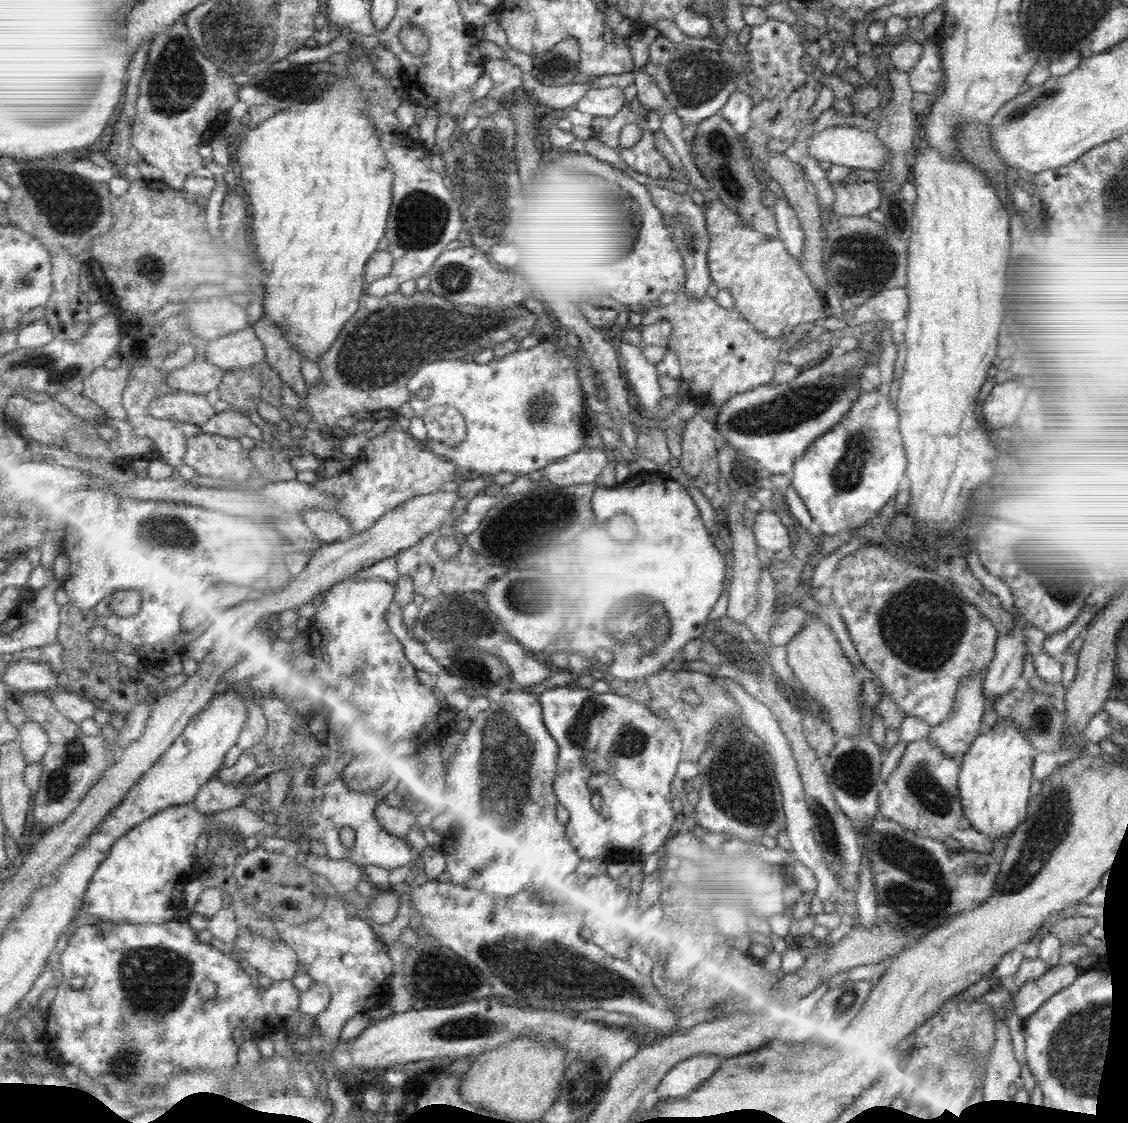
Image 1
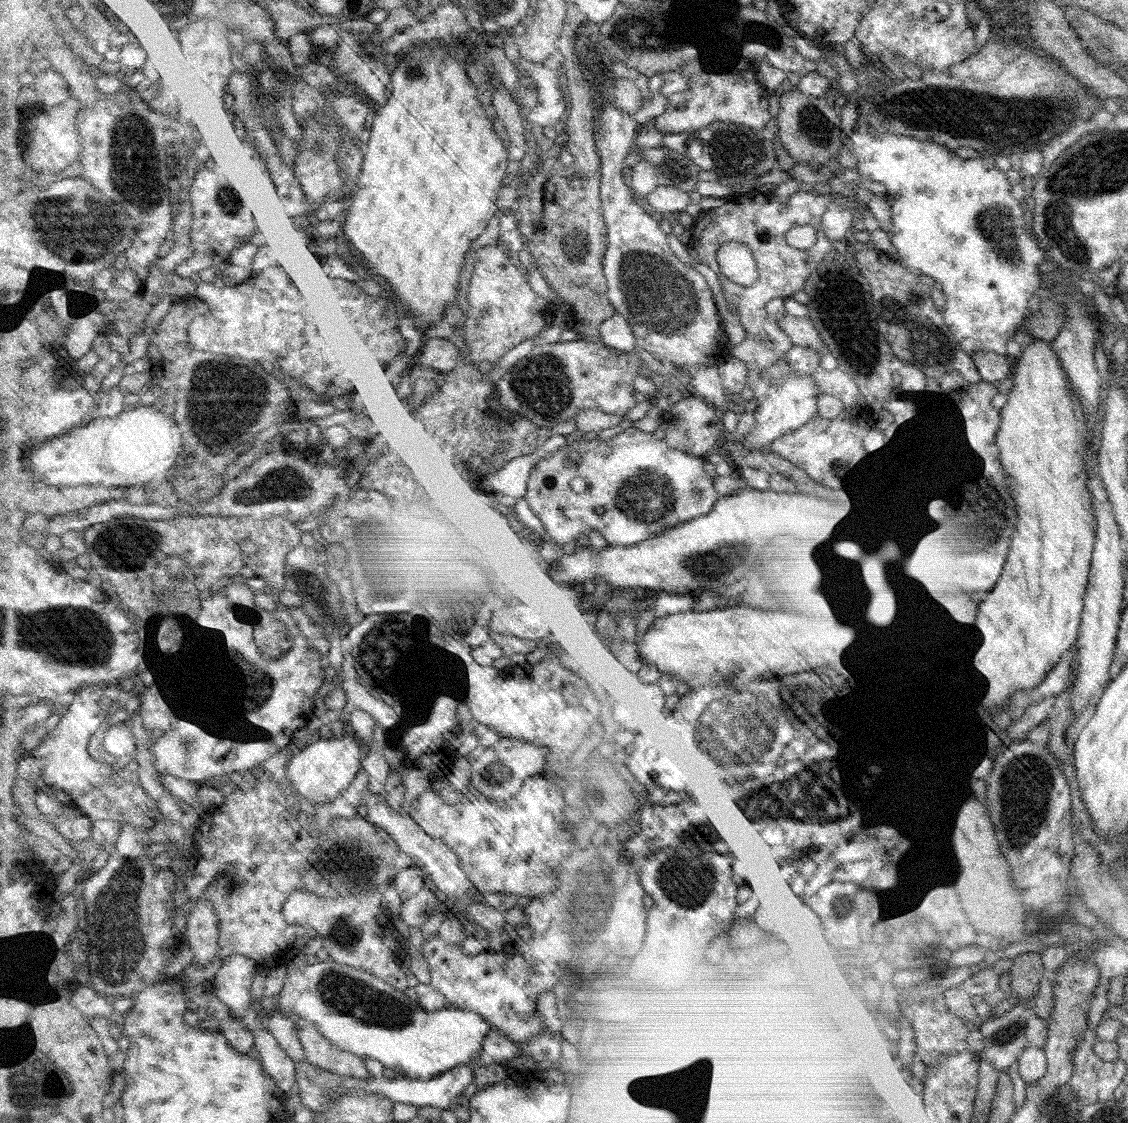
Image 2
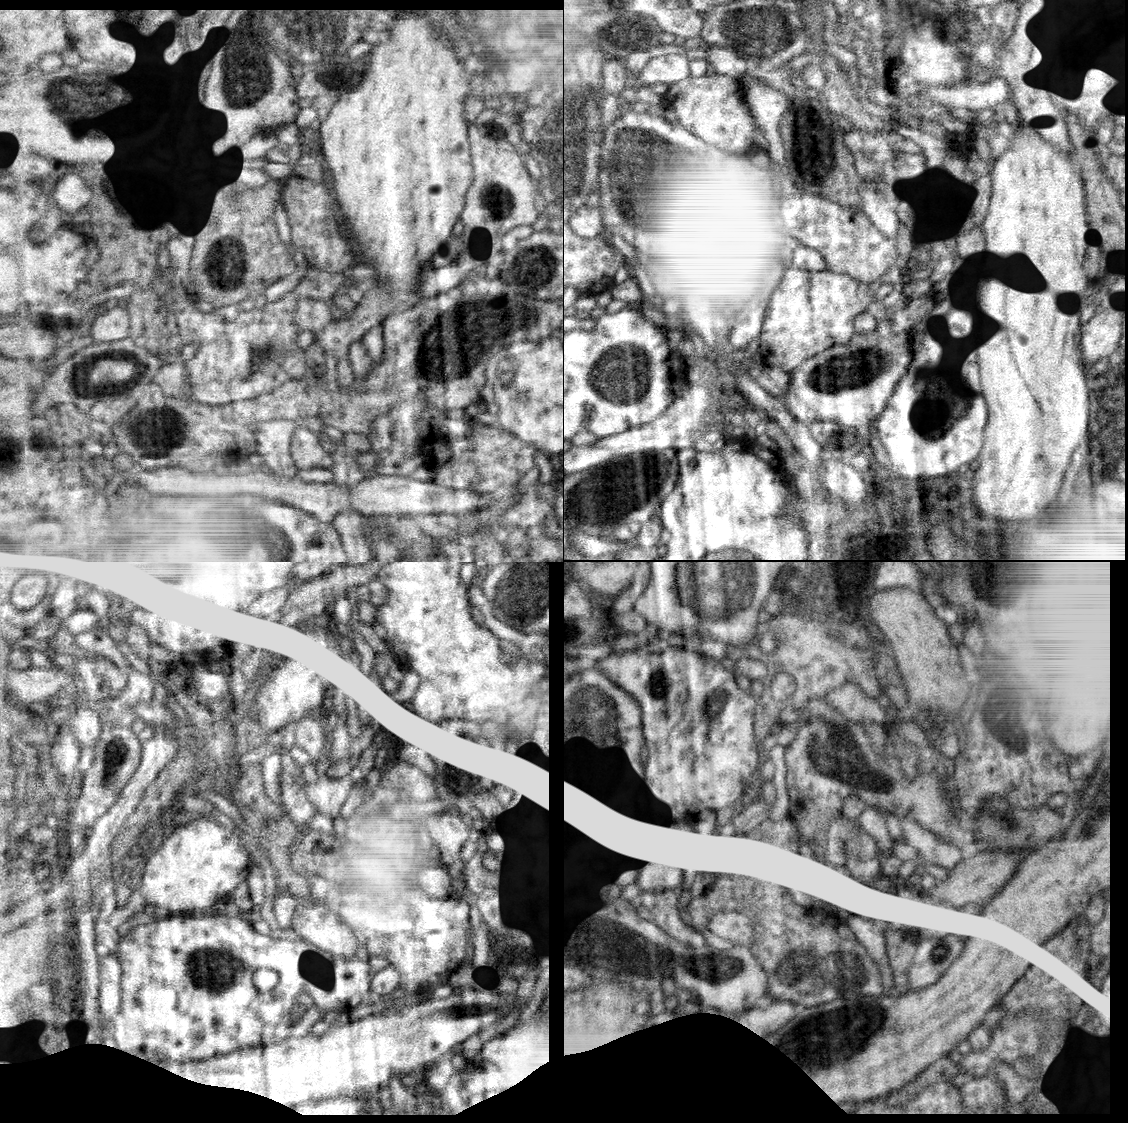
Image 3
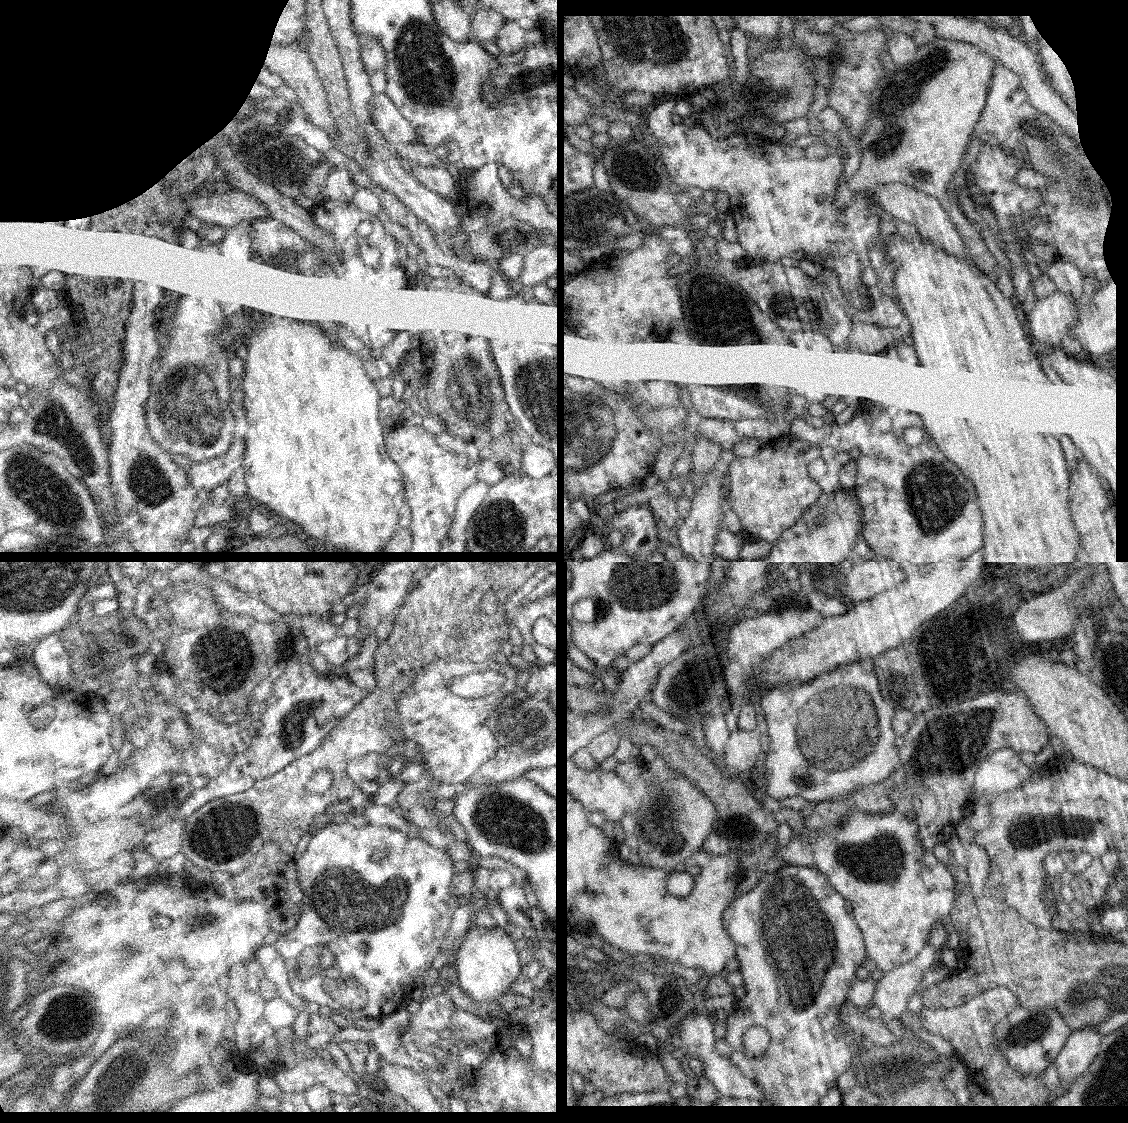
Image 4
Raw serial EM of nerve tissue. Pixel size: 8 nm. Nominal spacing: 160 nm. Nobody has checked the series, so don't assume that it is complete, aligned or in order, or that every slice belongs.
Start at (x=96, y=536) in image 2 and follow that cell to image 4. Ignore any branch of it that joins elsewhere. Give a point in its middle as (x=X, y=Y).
(x=442, y=617)

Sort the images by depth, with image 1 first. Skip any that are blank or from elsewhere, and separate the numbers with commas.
1, 3, 4, 2

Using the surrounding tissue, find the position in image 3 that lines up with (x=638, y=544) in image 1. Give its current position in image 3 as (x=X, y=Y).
(x=724, y=504)

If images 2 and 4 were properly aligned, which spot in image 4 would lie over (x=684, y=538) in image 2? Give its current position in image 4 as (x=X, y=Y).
(x=703, y=600)

